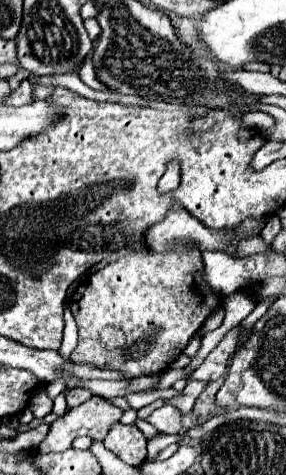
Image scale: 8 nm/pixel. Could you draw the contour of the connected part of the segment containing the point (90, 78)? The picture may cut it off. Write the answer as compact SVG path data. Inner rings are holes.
M87 58L85 64L81 64L81 68L79 68L79 76L81 76L81 80L83 80L87 86L91 86L91 88L95 88L95 90L107 90L107 88L97 80L91 58Z

